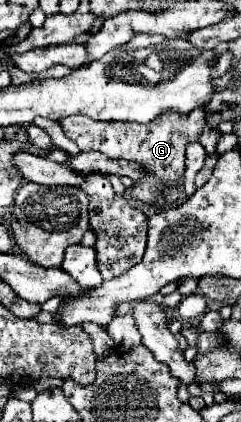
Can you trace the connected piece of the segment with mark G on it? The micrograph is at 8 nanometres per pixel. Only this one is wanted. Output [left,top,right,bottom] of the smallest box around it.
[59,109,205,205]

